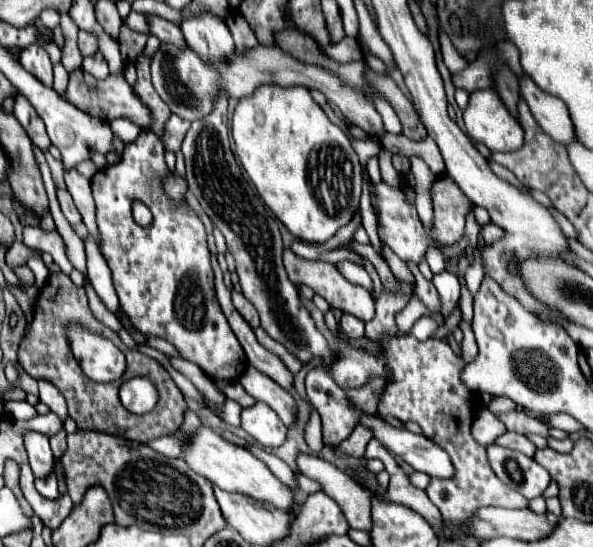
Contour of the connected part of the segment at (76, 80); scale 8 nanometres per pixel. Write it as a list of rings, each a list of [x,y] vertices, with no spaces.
[[[80,67],[80,69],[76,69],[76,71],[70,73],[68,89],[66,89],[66,93],[62,97],[68,103],[76,105],[78,109],[82,109],[82,111],[90,113],[90,115],[94,115],[94,117],[98,117],[102,121],[106,121],[106,123],[112,123],[118,117],[130,119],[140,129],[146,129],[152,123],[152,111],[150,111],[150,107],[136,95],[134,87],[124,79],[124,73],[114,73],[114,75],[108,75],[106,79],[102,79],[102,81],[90,83],[90,73]]]

